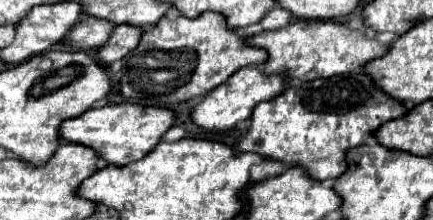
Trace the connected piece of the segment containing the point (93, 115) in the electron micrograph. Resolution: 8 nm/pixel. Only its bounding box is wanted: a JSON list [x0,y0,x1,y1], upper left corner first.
[62,103,176,165]

